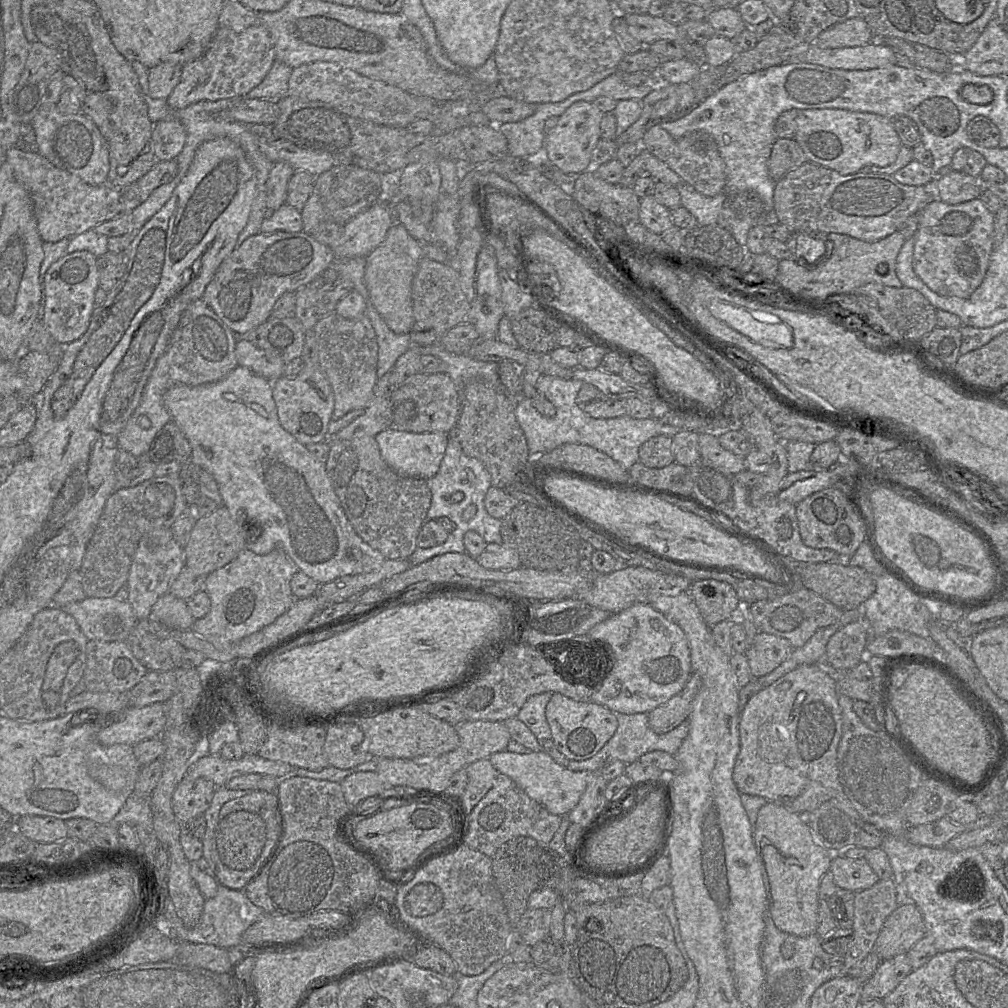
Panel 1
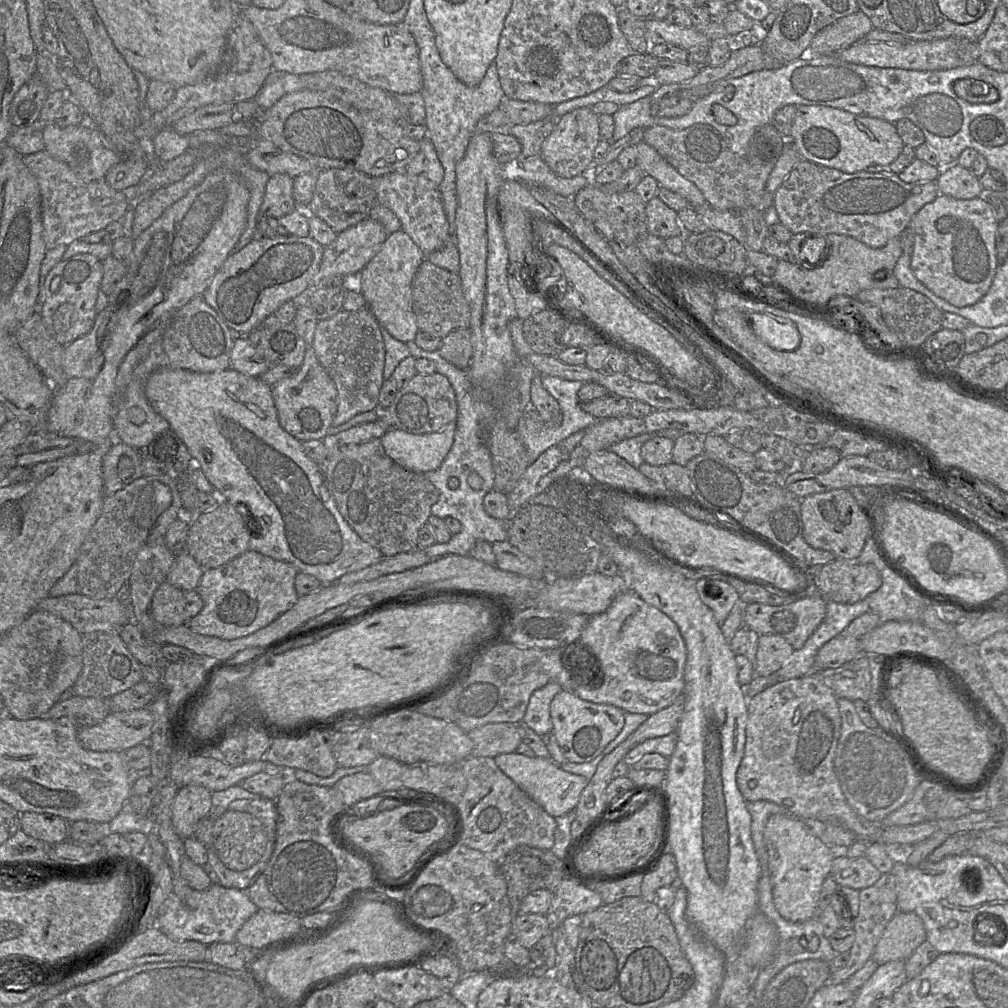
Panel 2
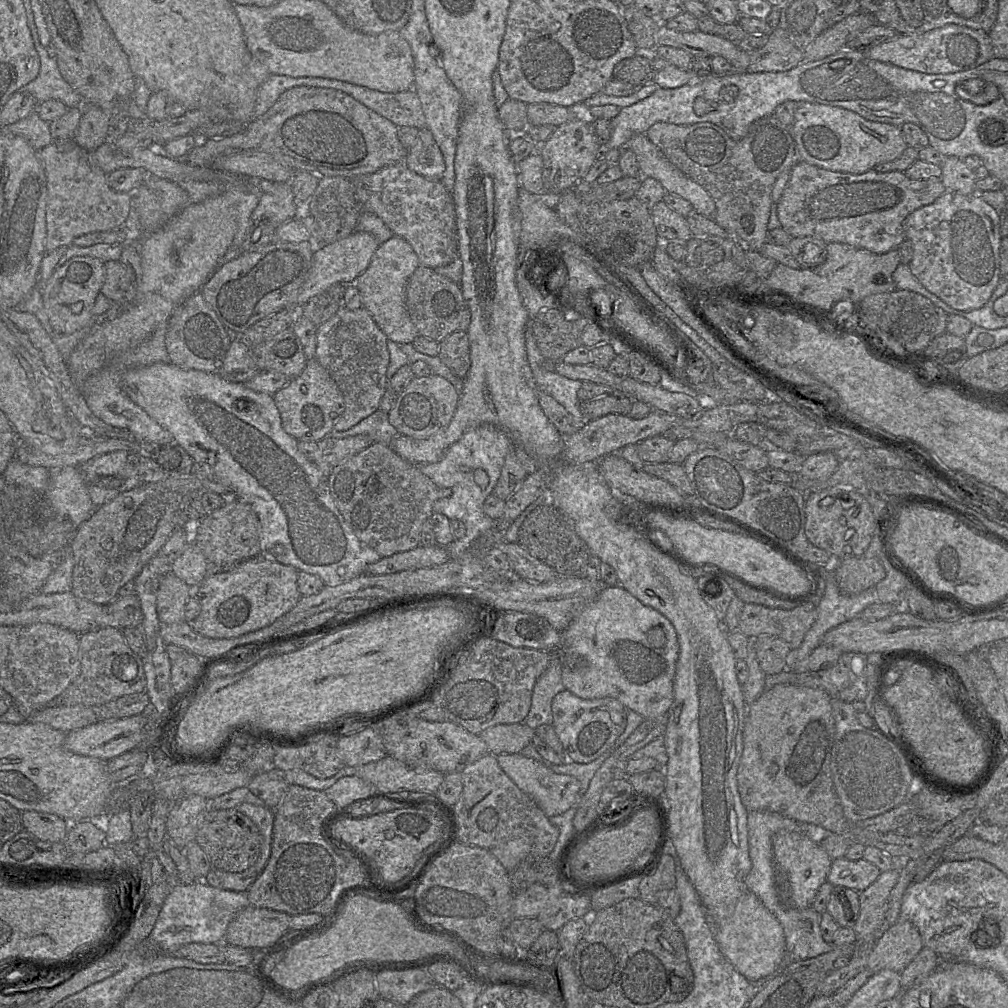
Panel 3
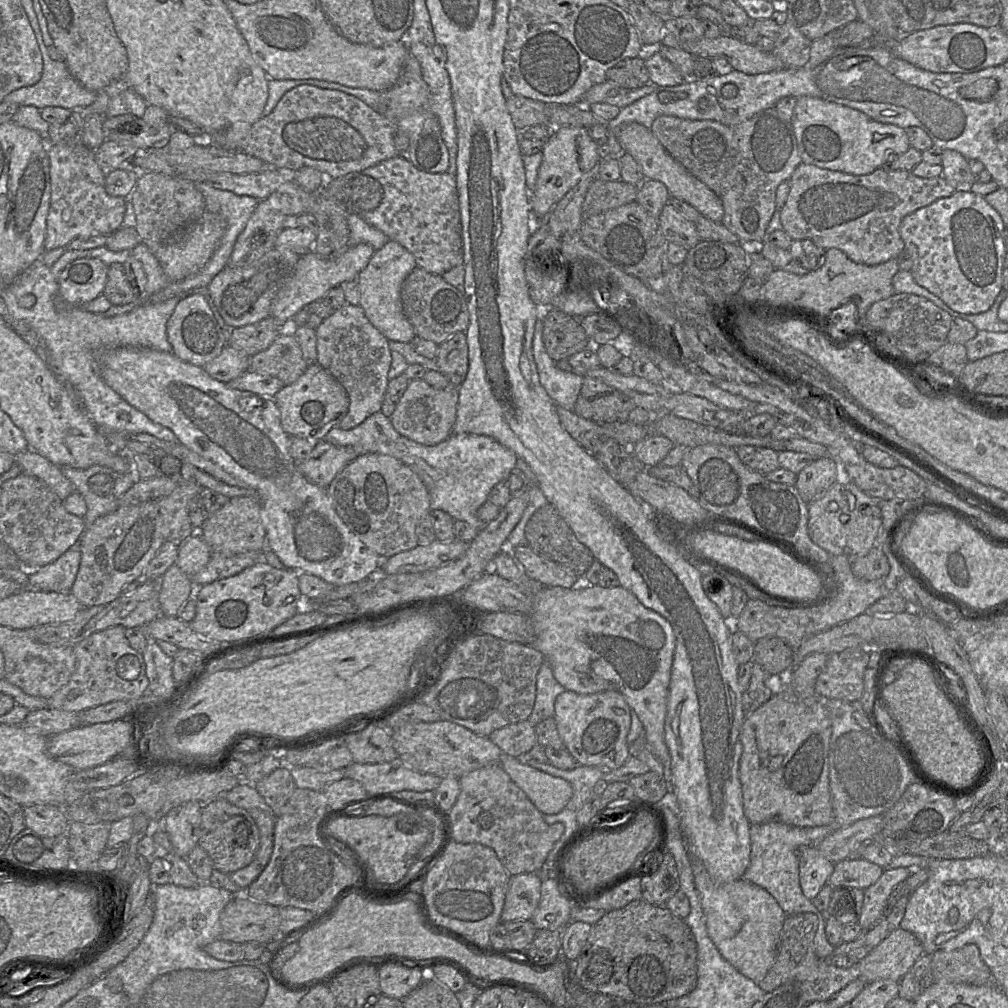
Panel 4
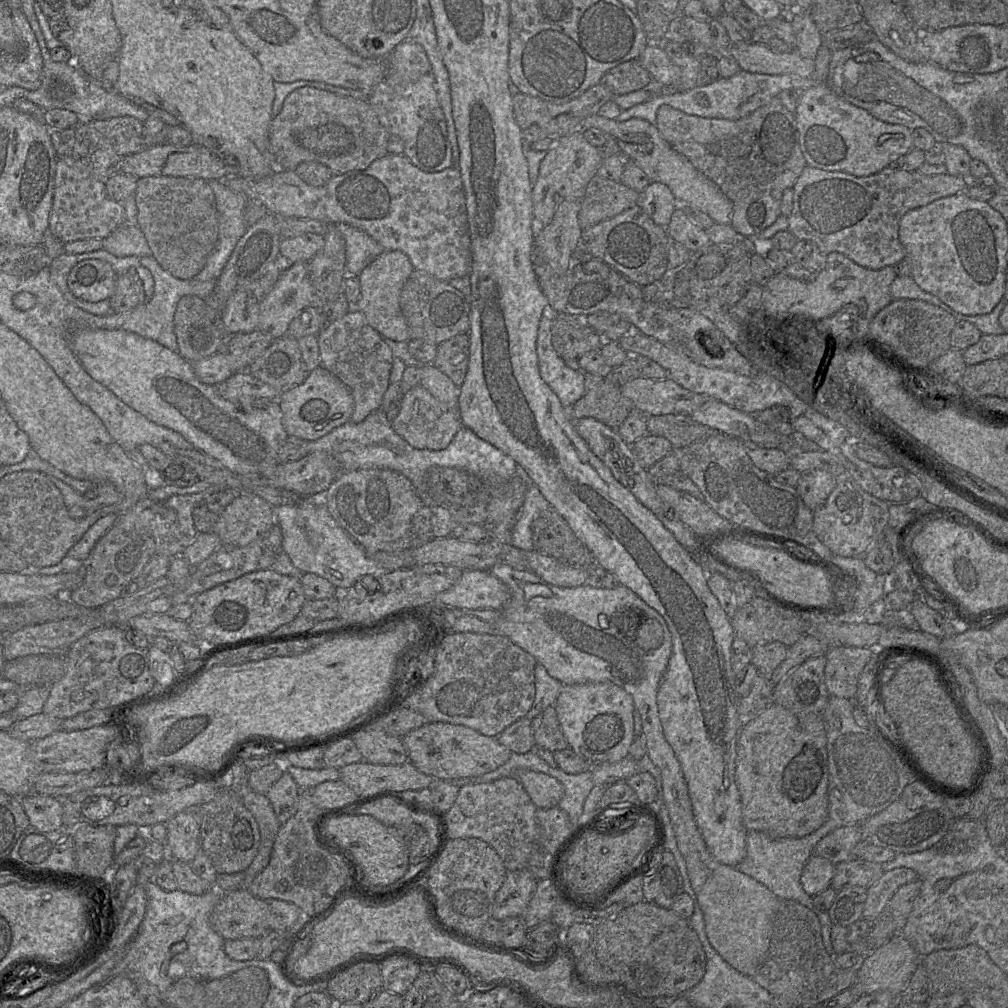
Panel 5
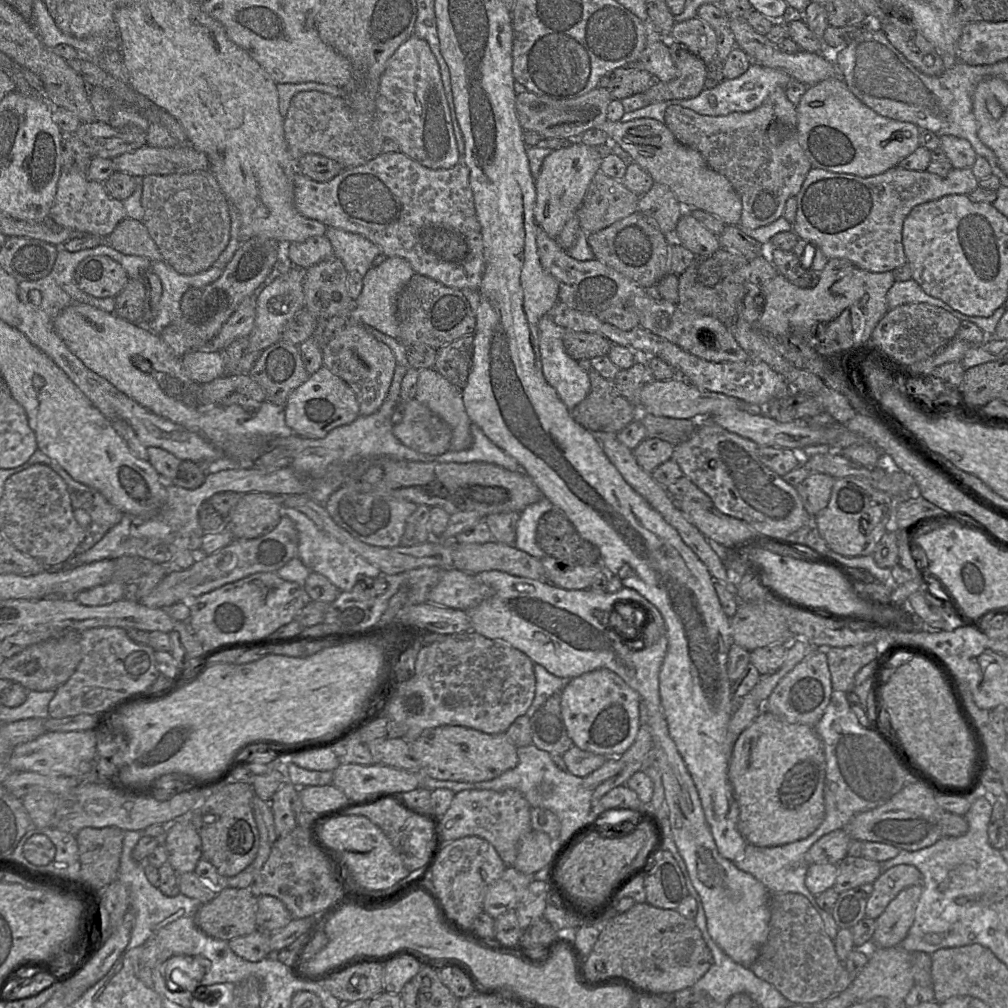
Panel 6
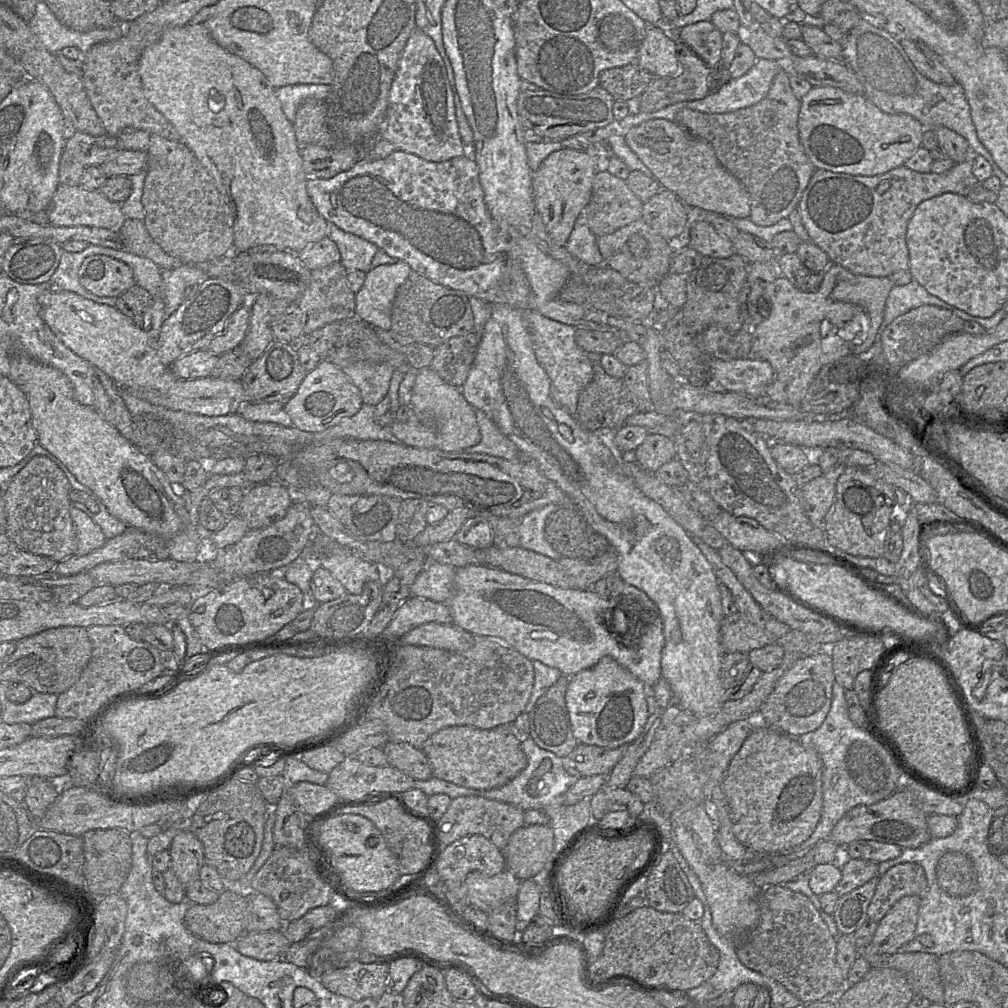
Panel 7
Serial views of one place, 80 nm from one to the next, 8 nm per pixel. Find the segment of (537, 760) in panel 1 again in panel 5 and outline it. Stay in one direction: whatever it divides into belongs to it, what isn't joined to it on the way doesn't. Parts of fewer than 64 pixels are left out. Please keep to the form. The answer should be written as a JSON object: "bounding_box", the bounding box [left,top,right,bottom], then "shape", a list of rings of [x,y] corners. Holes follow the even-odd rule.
{"bounding_box":[513,768,565,808],"shape":[[[522,768],[515,770],[513,777],[521,783],[537,808],[556,807],[565,794],[561,782],[542,772]]]}

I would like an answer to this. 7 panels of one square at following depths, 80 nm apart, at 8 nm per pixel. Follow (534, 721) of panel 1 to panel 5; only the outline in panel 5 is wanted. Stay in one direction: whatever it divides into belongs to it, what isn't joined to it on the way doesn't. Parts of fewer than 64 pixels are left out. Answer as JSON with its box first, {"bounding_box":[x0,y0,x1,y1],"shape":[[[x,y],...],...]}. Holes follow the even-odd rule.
{"bounding_box":[525,663,564,720],"shape":[[[539,663],[535,666],[534,676],[536,689],[535,699],[531,709],[525,716],[529,720],[534,719],[547,707],[554,706],[564,686],[559,680],[551,677],[545,667]]]}

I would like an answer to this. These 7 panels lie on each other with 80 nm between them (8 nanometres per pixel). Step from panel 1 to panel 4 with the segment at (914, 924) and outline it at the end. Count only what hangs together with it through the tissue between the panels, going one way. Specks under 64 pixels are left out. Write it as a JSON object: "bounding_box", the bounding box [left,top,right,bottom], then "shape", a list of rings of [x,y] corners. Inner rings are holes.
{"bounding_box":[859,927,923,983],"shape":[[[899,927],[861,959],[859,978],[865,983],[881,979],[899,982],[923,953],[917,937]]]}

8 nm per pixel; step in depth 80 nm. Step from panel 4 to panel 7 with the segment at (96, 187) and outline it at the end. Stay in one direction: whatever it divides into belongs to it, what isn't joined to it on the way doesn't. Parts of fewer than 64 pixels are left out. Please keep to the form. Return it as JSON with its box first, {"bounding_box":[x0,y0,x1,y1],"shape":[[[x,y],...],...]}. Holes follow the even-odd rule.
{"bounding_box":[47,184,127,231],"shape":[[[59,184],[47,212],[50,225],[56,227],[88,226],[119,231],[127,219],[120,203],[109,200],[100,190],[86,190],[80,184]]]}

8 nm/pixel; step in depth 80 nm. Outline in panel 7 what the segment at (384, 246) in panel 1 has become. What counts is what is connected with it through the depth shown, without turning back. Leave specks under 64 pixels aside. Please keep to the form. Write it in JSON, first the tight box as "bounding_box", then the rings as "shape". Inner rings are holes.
{"bounding_box":[356,261,412,331],"shape":[[[404,261],[370,270],[362,288],[356,293],[356,317],[373,328],[388,331],[394,299],[411,272],[412,269]]]}

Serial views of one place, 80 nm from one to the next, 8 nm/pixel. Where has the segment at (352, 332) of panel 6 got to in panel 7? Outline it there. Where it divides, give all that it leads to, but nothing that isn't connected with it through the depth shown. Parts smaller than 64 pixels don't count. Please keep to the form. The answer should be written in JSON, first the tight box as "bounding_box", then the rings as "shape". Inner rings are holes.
{"bounding_box":[340,360,394,406],"shape":[[[358,360],[340,366],[357,386],[365,405],[376,406],[387,395],[394,367],[387,363]]]}

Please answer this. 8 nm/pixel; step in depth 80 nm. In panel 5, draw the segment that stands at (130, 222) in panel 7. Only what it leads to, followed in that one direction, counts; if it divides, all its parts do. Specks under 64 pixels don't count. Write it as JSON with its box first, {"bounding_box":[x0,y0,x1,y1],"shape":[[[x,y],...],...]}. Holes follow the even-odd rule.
{"bounding_box":[103,222,152,257],"shape":[[[125,222],[103,239],[103,249],[118,257],[152,255],[147,240],[138,225]]]}

